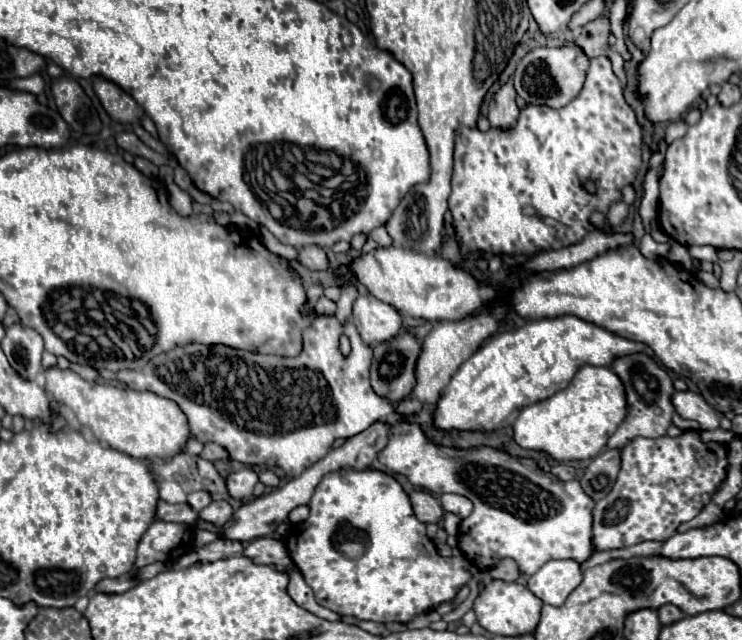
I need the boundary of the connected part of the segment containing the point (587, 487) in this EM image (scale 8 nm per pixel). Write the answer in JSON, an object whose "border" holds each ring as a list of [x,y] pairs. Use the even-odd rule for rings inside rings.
{"border":[[[620,448],[604,450],[588,464],[582,476],[582,488],[592,500],[602,500],[614,486],[620,470]]]}

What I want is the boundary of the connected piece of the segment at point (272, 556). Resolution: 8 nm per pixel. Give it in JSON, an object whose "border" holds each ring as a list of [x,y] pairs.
{"border":[[[256,538],[246,546],[246,556],[250,560],[254,560],[256,564],[272,564],[272,566],[280,566],[280,568],[288,568],[292,566],[294,570],[296,564],[292,562],[284,542],[276,540],[276,538]]]}

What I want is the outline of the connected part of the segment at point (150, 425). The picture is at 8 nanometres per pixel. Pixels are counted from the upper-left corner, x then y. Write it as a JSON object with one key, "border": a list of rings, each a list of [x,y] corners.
{"border":[[[46,370],[46,392],[76,412],[78,422],[92,430],[94,438],[118,452],[146,460],[166,460],[180,454],[190,438],[186,414],[174,400],[162,398],[150,390],[138,392],[114,384],[96,384],[80,378],[72,370]]]}

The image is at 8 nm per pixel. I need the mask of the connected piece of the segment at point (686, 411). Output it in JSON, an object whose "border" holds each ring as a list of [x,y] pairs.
{"border":[[[676,392],[672,396],[674,408],[682,418],[696,420],[702,430],[716,430],[720,426],[718,414],[712,406],[706,404],[706,400],[700,394],[694,392]]]}

